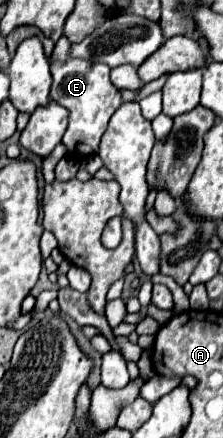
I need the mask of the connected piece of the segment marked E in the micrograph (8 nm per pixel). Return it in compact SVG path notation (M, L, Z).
M59 38L53 50L51 62L51 100L69 110L69 126L63 136L67 156L79 160L97 154L103 132L109 126L113 112L123 104L121 92L109 82L109 66L93 60L73 60L69 58L67 38Z

